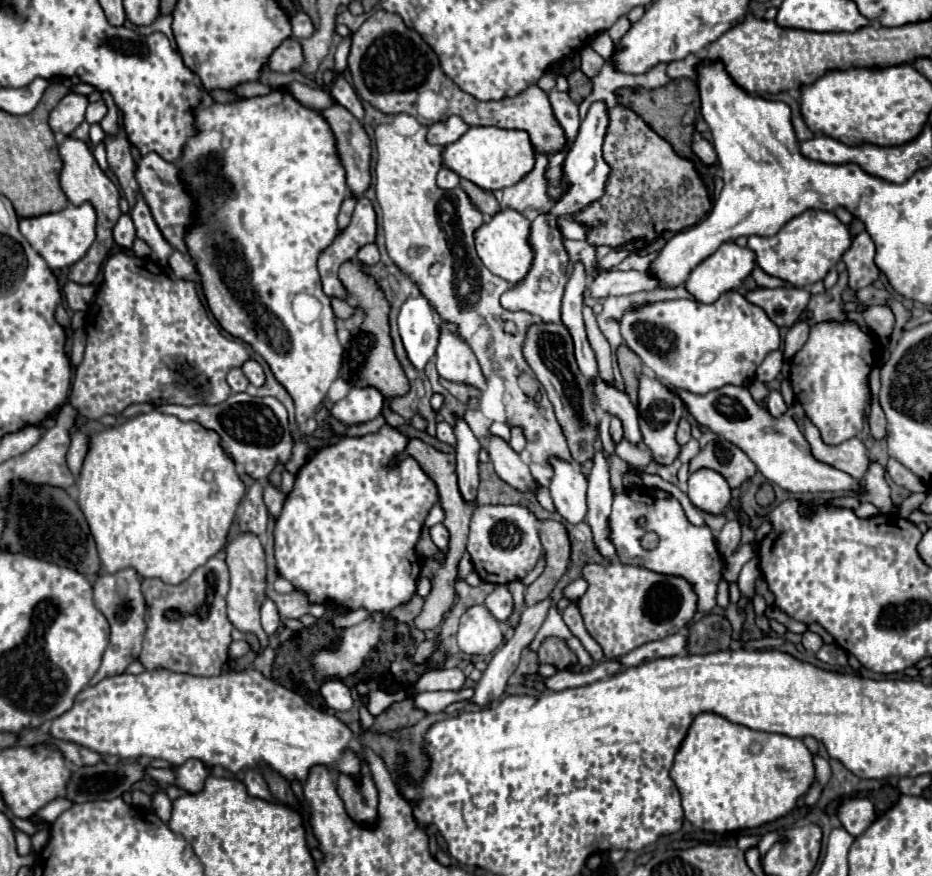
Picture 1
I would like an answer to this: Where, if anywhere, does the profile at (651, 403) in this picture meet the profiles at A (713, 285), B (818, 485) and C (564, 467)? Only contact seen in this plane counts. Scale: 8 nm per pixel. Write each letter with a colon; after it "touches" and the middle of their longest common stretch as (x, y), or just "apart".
A: apart
B: touches (681, 399)
C: apart

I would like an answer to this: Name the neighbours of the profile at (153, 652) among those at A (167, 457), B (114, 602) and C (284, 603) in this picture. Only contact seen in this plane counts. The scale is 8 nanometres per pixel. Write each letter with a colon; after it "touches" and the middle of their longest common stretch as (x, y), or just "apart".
A: touches (182, 580)
B: touches (144, 617)
C: apart

